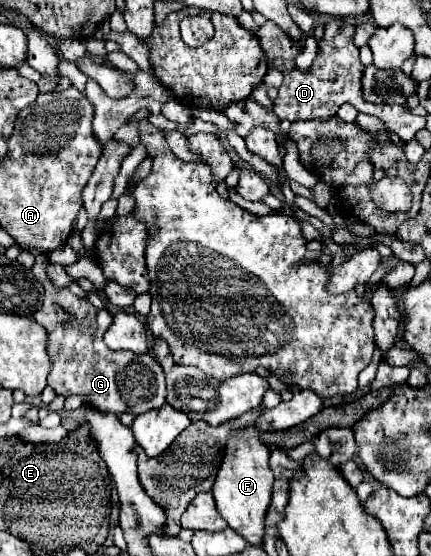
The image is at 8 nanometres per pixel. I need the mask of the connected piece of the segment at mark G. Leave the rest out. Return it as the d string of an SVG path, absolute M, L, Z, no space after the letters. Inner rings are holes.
M36 255L32 267L34 277L44 285L44 305L34 315L36 321L48 331L48 357L52 369L48 373L48 385L62 397L80 397L84 407L102 413L132 413L140 415L166 403L164 371L156 359L148 353L138 357L130 351L110 351L104 343L104 333L112 323L108 309L96 309L86 299L70 293L68 287L58 289L48 277L48 255Z

